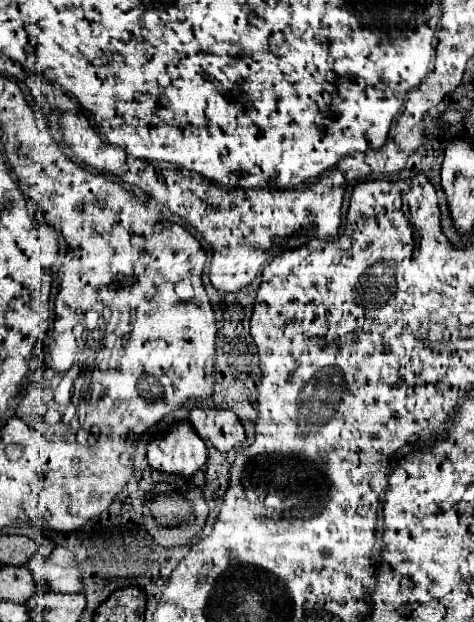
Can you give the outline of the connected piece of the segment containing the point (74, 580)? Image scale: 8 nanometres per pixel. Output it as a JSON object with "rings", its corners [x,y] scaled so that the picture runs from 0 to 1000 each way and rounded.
{"rings":[[[116,879],[99,899],[91,899],[82,889],[70,892],[53,912],[61,912],[91,950],[133,957],[171,950],[171,921],[162,915],[162,902],[137,879]]]}

